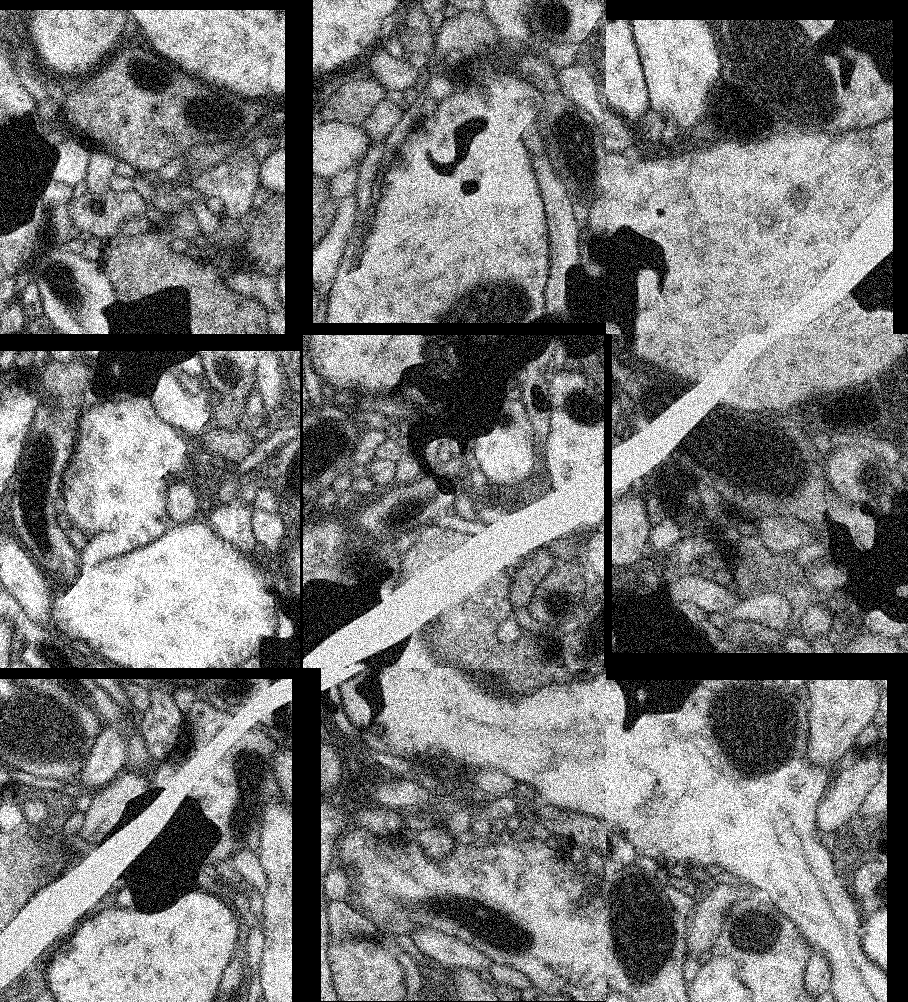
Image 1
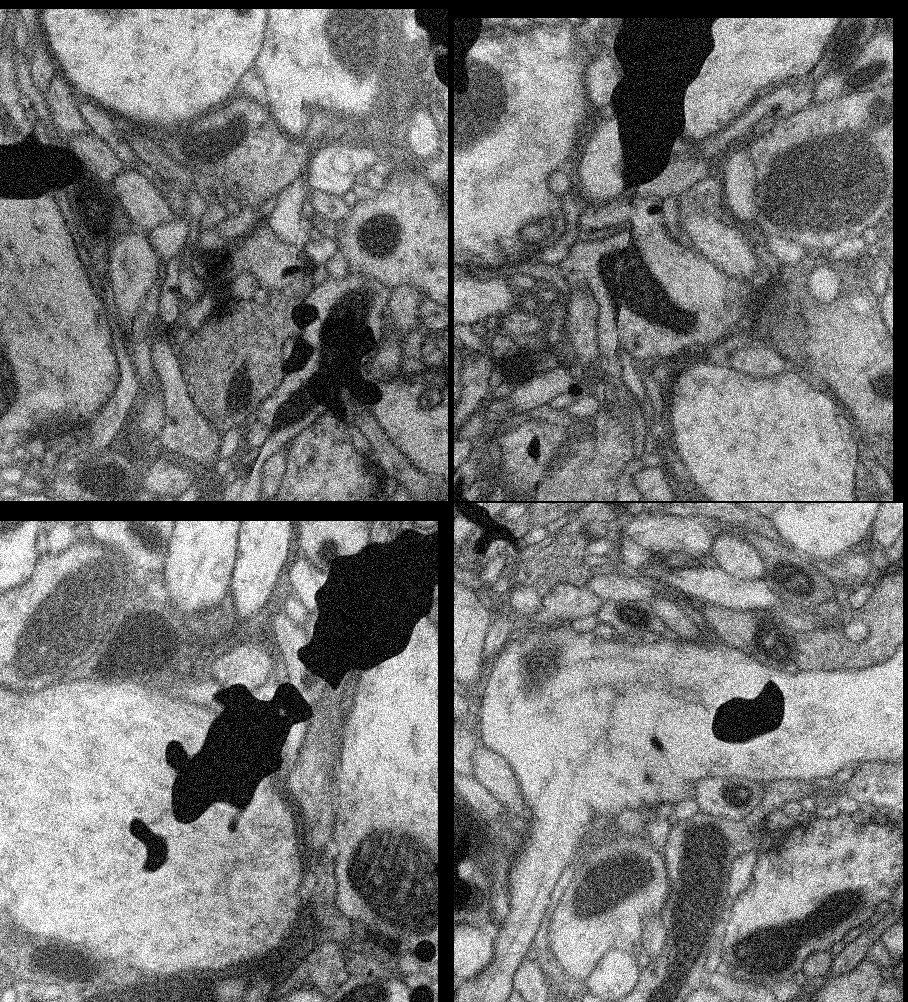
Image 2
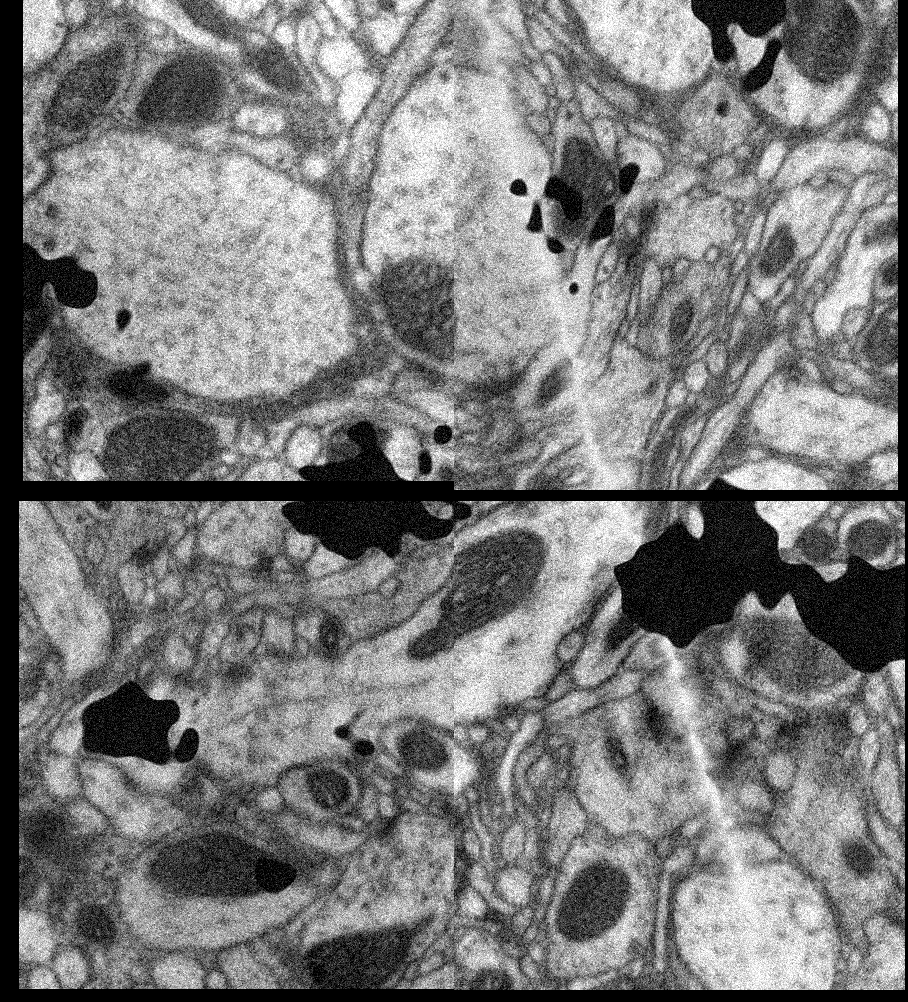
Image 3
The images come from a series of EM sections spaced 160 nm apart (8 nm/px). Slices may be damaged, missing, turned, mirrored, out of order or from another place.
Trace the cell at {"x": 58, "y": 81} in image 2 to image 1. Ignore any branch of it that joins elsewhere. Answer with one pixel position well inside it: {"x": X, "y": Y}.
{"x": 394, "y": 75}

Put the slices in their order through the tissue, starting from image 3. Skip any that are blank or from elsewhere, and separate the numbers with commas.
3, 2, 1

